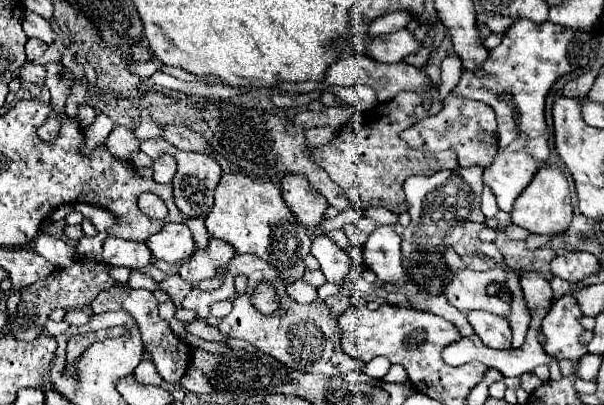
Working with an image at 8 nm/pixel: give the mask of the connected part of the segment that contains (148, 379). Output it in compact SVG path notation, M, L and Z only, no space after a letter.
M143 358L143 362L139 362L139 366L135 368L133 376L141 382L141 384L155 384L161 386L161 376L157 374L153 362L149 362L149 358Z

